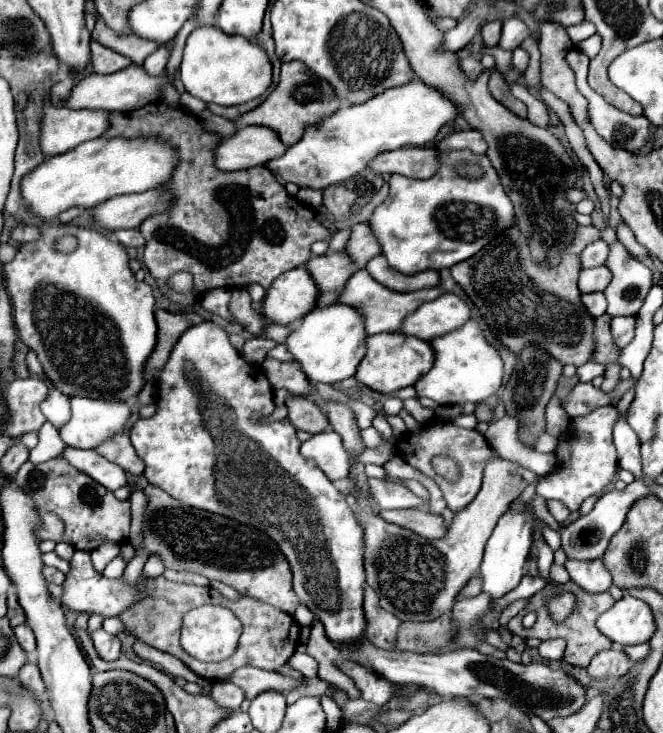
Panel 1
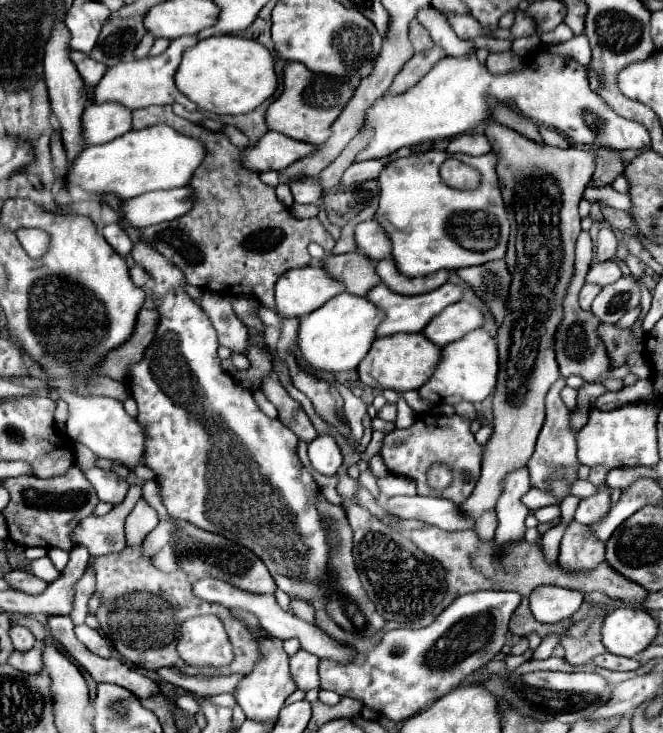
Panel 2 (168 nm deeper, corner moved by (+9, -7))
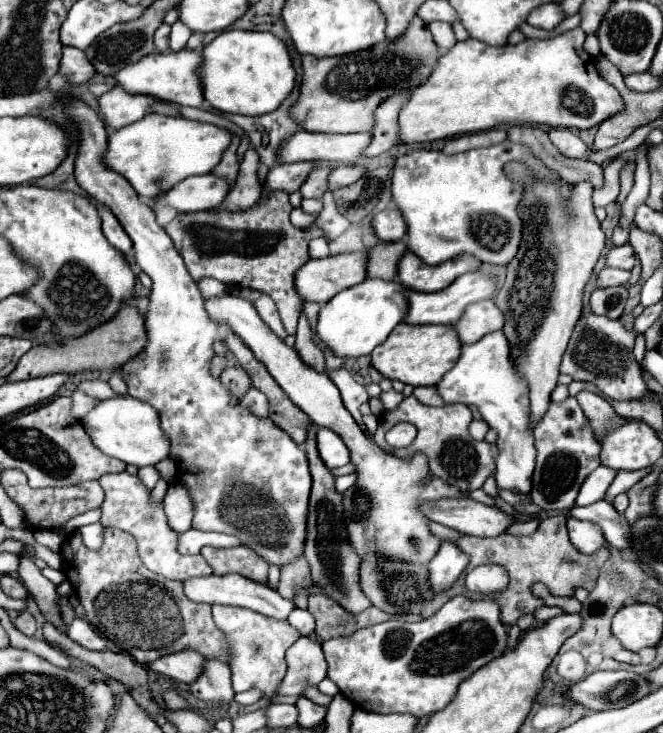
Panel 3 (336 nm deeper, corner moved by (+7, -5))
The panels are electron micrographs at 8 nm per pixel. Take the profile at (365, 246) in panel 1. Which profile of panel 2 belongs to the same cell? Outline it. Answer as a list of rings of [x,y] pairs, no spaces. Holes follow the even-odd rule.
[[[375,220],[357,224],[355,240],[357,240],[357,248],[363,254],[369,254],[369,258],[373,260],[383,260],[391,256],[391,240]]]

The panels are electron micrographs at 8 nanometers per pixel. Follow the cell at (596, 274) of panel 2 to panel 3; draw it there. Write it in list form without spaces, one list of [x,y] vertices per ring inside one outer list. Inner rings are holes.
[[[623,244],[619,248],[611,248],[605,260],[605,266],[609,268],[621,268],[621,270],[631,270],[635,264],[635,252],[631,244]]]

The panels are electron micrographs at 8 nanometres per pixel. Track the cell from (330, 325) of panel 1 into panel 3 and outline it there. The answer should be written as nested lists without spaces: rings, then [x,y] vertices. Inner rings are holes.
[[[367,278],[361,284],[339,292],[319,312],[315,328],[319,340],[325,342],[325,346],[333,350],[333,354],[337,354],[339,358],[359,358],[371,354],[373,348],[383,344],[389,332],[405,316],[407,304],[401,290],[403,286],[399,282]]]

